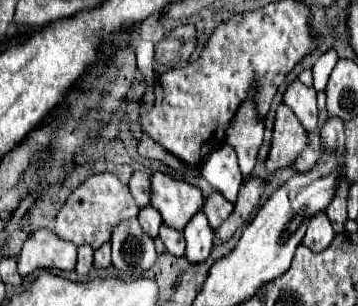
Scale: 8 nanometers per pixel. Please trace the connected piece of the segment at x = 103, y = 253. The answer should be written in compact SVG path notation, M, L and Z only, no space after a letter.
M104 244L102 248L98 248L94 252L94 266L96 266L96 270L110 268L110 244Z

